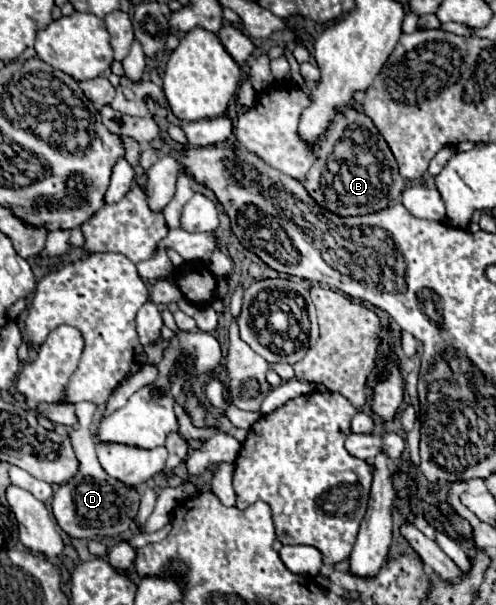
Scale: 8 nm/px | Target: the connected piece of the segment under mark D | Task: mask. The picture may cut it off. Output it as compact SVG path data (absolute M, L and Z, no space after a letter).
M79 426L75 430L67 432L73 450L81 462L79 474L73 476L73 480L69 480L67 484L63 484L55 496L53 496L53 514L57 518L57 524L71 536L71 538L105 538L105 536L119 536L125 530L131 528L131 522L135 522L137 518L137 510L139 510L139 492L133 486L127 486L123 482L119 482L117 478L109 476L95 454L93 448L93 434L89 430L89 426Z

